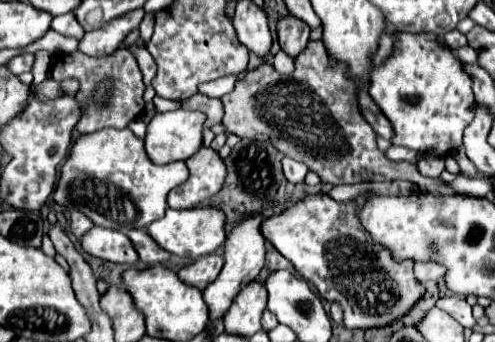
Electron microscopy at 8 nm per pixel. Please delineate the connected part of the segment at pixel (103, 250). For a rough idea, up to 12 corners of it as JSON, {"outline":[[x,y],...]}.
{"outline":[[93,227],[83,251],[103,261],[135,265],[133,243],[119,231]]}

